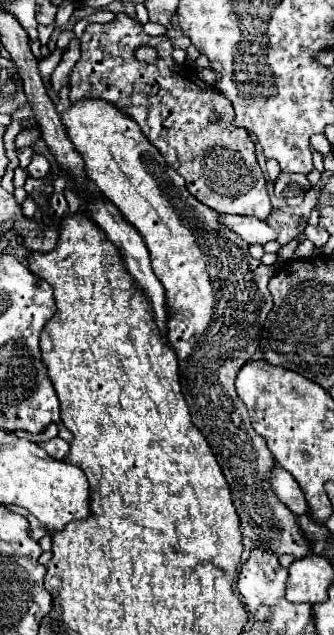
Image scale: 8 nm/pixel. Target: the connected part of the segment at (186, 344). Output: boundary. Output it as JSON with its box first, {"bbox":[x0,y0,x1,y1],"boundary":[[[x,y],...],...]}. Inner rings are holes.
{"bbox":[61,99,309,559],"boundary":[[[101,99],[81,101],[77,105],[71,105],[71,109],[61,119],[65,123],[65,129],[69,131],[71,143],[85,161],[87,177],[145,239],[151,255],[151,267],[167,293],[167,339],[179,359],[179,379],[183,395],[191,409],[193,423],[201,429],[227,477],[233,503],[241,517],[243,537],[251,539],[259,547],[273,549],[277,555],[289,553],[297,559],[309,555],[309,543],[301,535],[295,515],[269,489],[267,473],[275,459],[265,447],[265,439],[261,439],[261,435],[257,435],[251,427],[247,407],[245,403],[241,403],[241,397],[235,391],[235,377],[257,351],[261,327],[265,325],[265,319],[273,307],[267,283],[277,272],[277,267],[265,266],[259,259],[253,258],[246,241],[227,227],[221,227],[217,223],[217,213],[189,195],[181,175],[177,175],[177,171],[173,171],[173,167],[165,163],[163,155],[147,141],[137,123],[117,111],[111,103],[105,103]],[[235,256],[240,256],[242,261],[233,261]]]}

